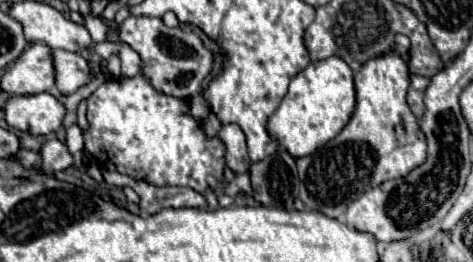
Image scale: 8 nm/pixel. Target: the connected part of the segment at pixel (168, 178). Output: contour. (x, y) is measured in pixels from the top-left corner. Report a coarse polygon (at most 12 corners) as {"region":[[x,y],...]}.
{"region":[[143,75],[87,99],[85,147],[159,187],[223,187],[223,143]]}

